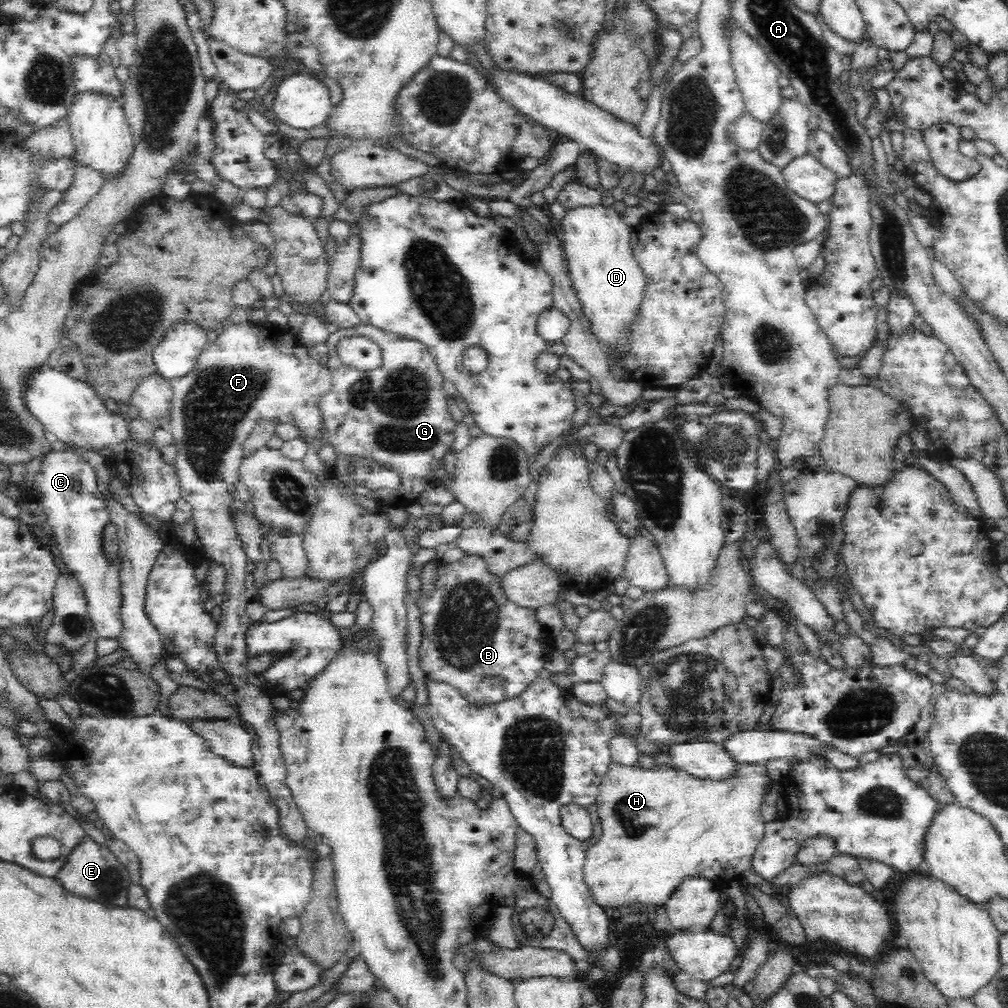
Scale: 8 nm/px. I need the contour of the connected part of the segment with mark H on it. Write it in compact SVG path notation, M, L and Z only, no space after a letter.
M616 762L609 764L610 770L599 787L599 796L595 800L600 824L596 827L596 838L587 845L586 863L584 874L586 883L596 899L596 903L607 911L615 910L621 906L629 906L635 903L662 906L674 889L682 882L686 875L702 875L716 883L716 886L724 887L731 881L741 882L744 880L744 872L751 869L752 856L757 852L765 834L765 822L763 821L762 800L772 789L773 779L770 777L768 767L761 763L736 763L734 772L730 778L724 779L702 779L696 778L688 772L677 769L670 763L657 763L652 768L639 766L621 765Z

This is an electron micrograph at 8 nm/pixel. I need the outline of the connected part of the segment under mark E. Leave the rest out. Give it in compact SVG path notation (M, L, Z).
M84 835L81 841L67 856L66 864L57 872L57 879L73 895L94 899L108 906L126 906L128 888L132 884L128 869L121 865L107 847L98 844L89 835Z

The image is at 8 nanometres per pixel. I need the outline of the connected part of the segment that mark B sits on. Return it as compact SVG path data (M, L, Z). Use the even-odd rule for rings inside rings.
M464 555L453 563L445 563L435 570L429 593L415 594L420 611L422 640L418 650L418 666L425 678L449 684L474 706L494 705L522 694L538 677L543 664L556 649L553 643L542 645L546 628L535 617L535 609L518 606L504 594L500 577L492 574L485 558Z

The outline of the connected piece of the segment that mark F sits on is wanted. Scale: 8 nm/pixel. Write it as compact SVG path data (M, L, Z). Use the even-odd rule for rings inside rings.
M247 321L226 326L222 334L208 344L206 350L198 356L196 367L187 376L175 380L172 386L174 394L172 394L171 418L167 428L173 434L172 443L177 448L176 458L172 463L181 488L181 499L192 507L195 531L203 553L222 563L225 568L225 585L222 602L220 602L221 619L214 636L214 649L220 657L222 670L229 676L227 679L237 690L234 697L238 701L242 719L249 723L256 731L256 736L260 737L256 738L258 760L253 769L257 771L259 781L274 797L274 802L278 807L278 817L281 818L282 830L295 842L303 842L309 831L291 791L287 788L287 769L279 748L280 734L273 720L271 697L262 688L254 687L247 682L248 658L245 634L253 622L246 614L246 606L248 602L251 602L251 597L244 585L247 575L246 566L248 566L246 562L249 558L242 548L242 539L238 535L237 524L233 518L234 504L232 502L239 498L236 493L239 466L244 456L245 442L253 431L256 421L262 418L274 421L276 424L290 423L299 426L306 435L306 438L302 440L314 442L314 438L320 436L320 428L325 427L318 410L318 401L330 389L331 375L325 365L316 362L308 355L306 347L298 342L298 335L289 329L274 328L268 322Z

